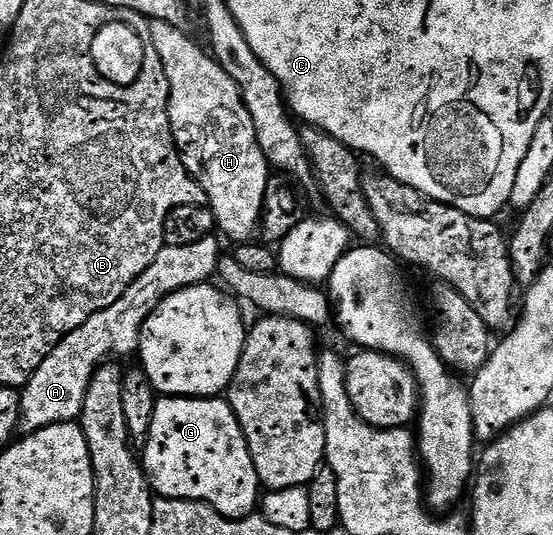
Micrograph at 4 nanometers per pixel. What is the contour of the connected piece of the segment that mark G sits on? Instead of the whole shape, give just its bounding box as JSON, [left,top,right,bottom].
[140,397,260,519]

